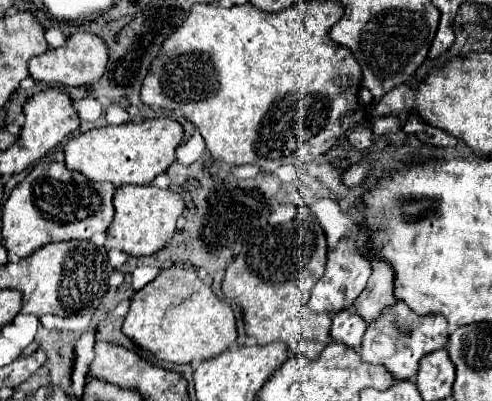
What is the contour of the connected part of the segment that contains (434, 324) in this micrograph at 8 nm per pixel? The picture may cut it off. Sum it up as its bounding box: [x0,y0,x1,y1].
[361,303,449,379]

